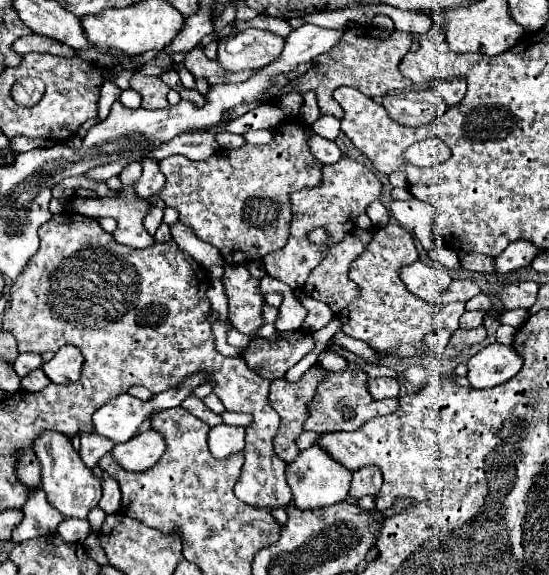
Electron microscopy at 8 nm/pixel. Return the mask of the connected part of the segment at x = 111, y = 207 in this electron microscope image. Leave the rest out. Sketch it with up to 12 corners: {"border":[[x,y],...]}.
{"border":[[141,163],[121,171],[119,199],[74,199],[73,209],[117,221],[115,241],[145,249],[151,235],[143,227],[149,203],[131,185]]}

